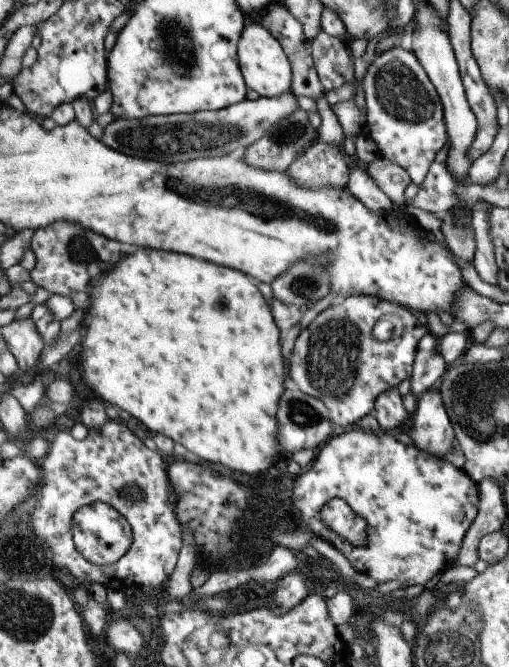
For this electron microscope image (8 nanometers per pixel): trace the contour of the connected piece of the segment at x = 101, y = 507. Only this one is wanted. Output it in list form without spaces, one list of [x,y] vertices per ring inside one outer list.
[[[100,502],[77,511],[72,526],[76,547],[80,553],[96,565],[112,565],[119,562],[129,552],[134,541],[130,522],[114,506]]]

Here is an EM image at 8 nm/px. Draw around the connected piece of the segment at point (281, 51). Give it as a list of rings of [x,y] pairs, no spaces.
[[[248,21],[240,38],[240,67],[248,87],[261,97],[276,97],[292,91],[292,61],[283,45],[263,25]]]

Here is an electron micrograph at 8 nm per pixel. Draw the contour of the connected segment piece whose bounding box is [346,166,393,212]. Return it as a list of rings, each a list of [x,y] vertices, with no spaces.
[[[358,166],[350,168],[351,174],[346,180],[346,188],[363,206],[369,210],[385,212],[393,208],[391,200],[376,183]]]

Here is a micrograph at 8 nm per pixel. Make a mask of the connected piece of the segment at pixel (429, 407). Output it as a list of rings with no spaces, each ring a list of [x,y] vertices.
[[[439,386],[419,398],[413,414],[410,438],[419,450],[442,459],[453,452],[456,429],[440,393]]]

